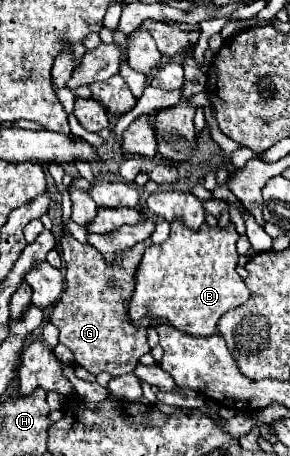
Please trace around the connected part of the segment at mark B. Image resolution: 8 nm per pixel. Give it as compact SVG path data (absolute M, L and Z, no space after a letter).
M172 221L170 237L162 245L148 247L138 265L130 317L166 319L170 327L192 337L216 335L220 317L250 297L248 287L236 273L236 241L238 233L232 223L226 229L204 223L198 231L192 231L182 221Z

